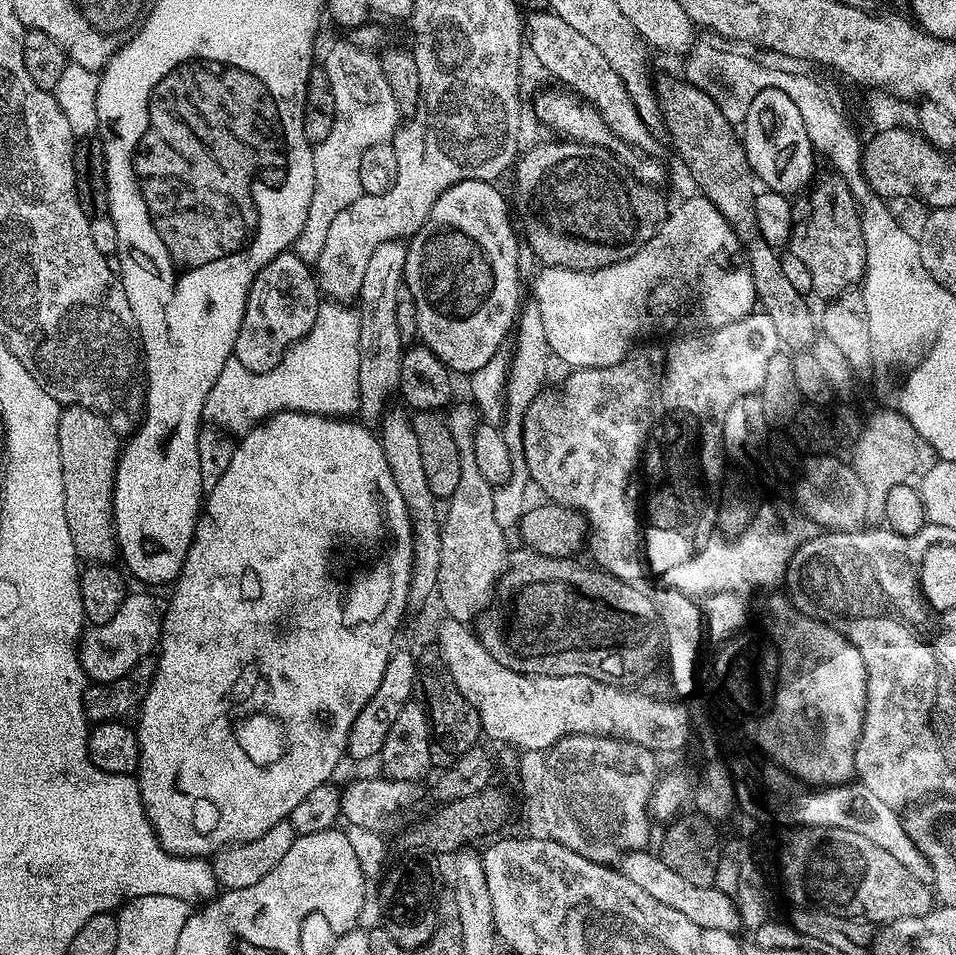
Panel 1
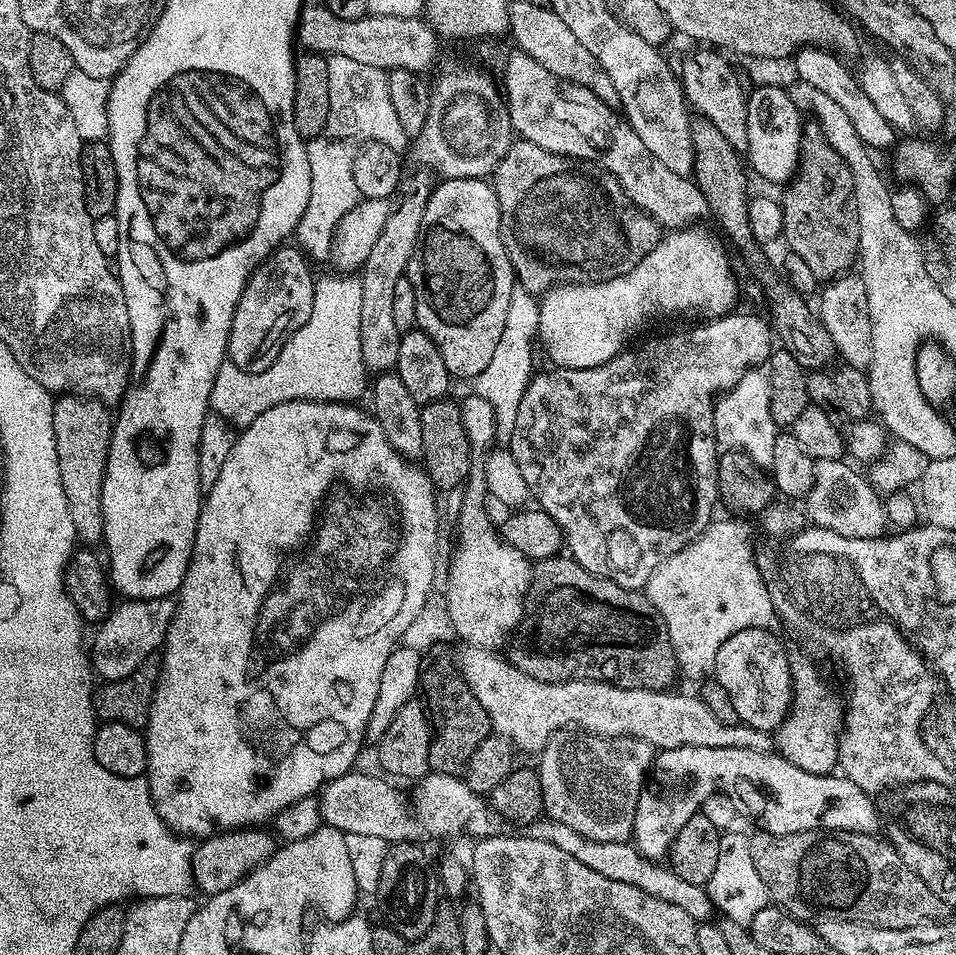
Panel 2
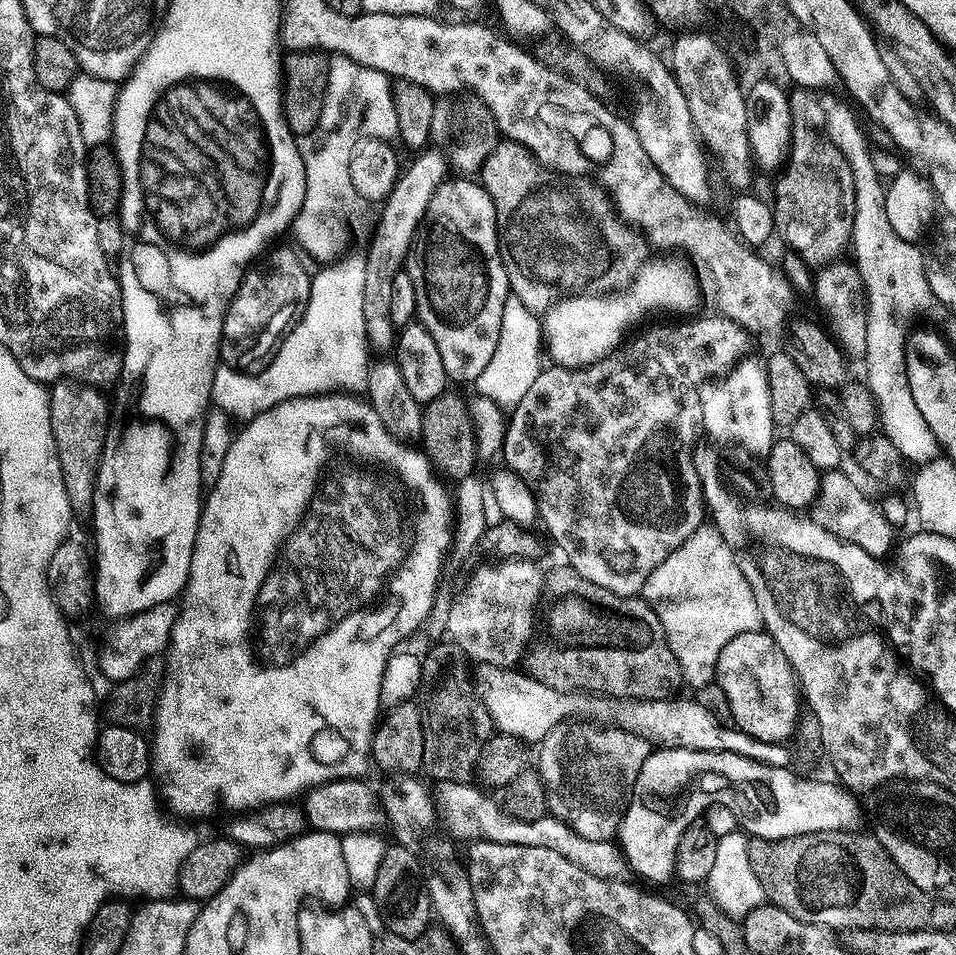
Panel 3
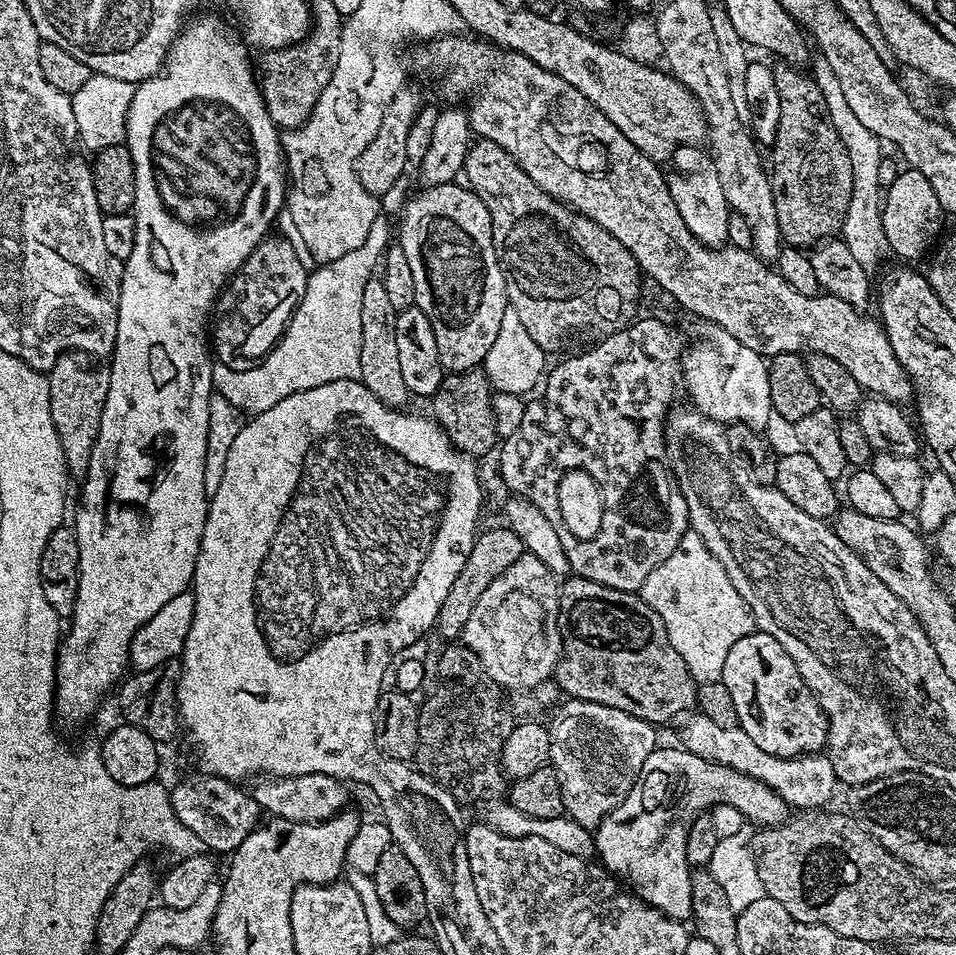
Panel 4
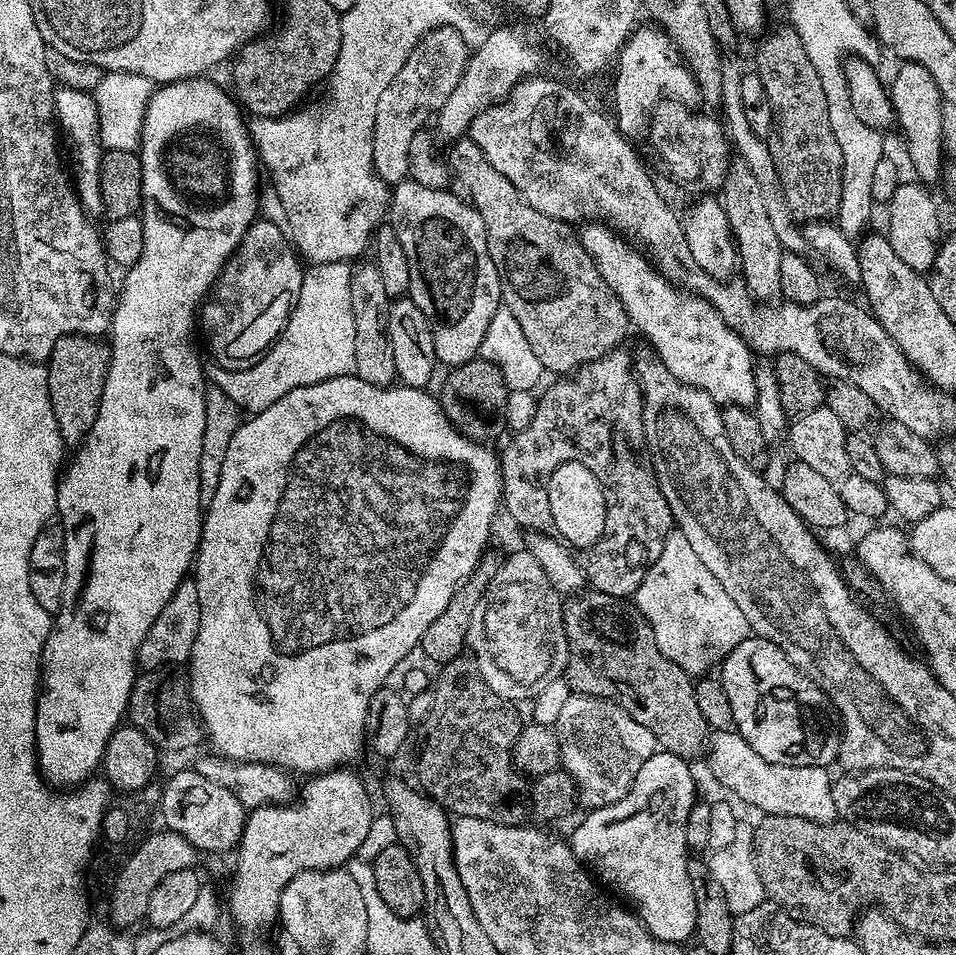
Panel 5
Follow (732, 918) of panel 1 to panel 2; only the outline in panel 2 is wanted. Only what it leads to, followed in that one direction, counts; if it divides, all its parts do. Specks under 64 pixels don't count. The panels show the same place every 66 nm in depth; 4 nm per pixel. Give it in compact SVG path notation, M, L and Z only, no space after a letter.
M547 818L531 825L530 835L535 840L550 842L560 850L566 850L566 854L578 858L578 862L590 866L590 870L598 870L598 874L606 874L606 878L614 878L614 882L626 882L630 886L638 886L638 890L654 898L662 898L662 902L670 902L670 906L678 906L681 910L686 910L686 914L690 914L697 922L707 921L708 911L713 911L712 898L701 885L686 882L686 878L678 878L678 874L671 866L663 866L653 860L645 859L631 843L594 842L578 834L576 830L570 830L565 824L558 824L555 820Z

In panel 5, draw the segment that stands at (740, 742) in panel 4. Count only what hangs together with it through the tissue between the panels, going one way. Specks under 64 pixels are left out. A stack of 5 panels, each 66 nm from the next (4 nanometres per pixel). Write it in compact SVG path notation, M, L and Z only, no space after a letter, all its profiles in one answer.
M733 730L730 732L713 731L710 736L710 752L712 748L712 772L716 775L716 780L724 788L729 788L734 795L740 800L745 800L748 804L753 804L760 811L760 814L769 816L793 816L794 818L806 818L813 820L818 824L830 824L837 819L836 807L834 806L834 796L832 794L833 777L828 777L830 774L828 768L811 768L810 766L786 766L785 764L775 764L774 762L766 762L766 758L762 758L762 754L758 754L746 742L746 738L742 738L740 733Z

